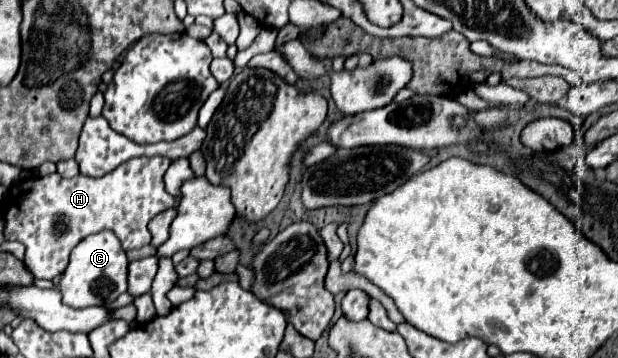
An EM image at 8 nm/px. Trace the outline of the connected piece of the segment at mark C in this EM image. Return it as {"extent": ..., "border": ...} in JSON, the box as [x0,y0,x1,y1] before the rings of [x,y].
{"extent":[60,229,128,307],"border":[[[108,229],[92,233],[80,241],[70,257],[70,265],[66,267],[62,281],[60,281],[60,293],[66,301],[66,305],[74,307],[92,307],[92,305],[108,305],[116,301],[126,289],[126,275],[128,275],[128,259],[126,251],[122,249],[118,237],[110,233]]]}

